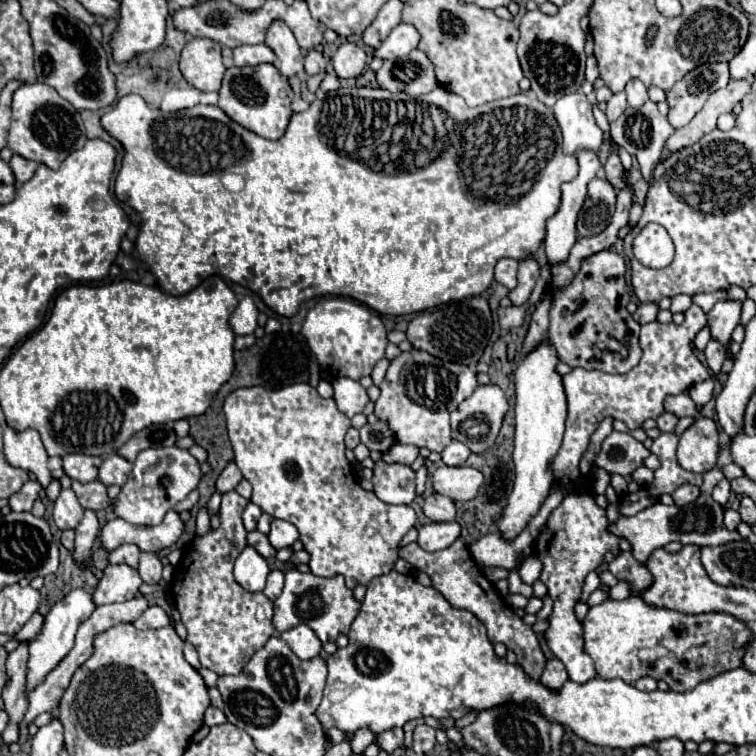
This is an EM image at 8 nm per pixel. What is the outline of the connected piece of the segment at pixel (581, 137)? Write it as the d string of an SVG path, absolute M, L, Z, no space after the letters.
M576 92L560 98L554 106L554 116L562 130L564 154L576 156L580 150L600 152L604 132L598 128L592 114L592 104L584 94Z

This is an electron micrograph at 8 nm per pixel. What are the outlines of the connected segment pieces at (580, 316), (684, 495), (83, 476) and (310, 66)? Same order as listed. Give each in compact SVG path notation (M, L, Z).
M602 250L592 254L592 258L586 258L572 284L554 294L546 338L556 346L558 358L562 362L572 368L580 366L608 374L626 374L640 362L640 324L626 308L630 302L630 292L626 288L624 276L624 258L612 250Z
M682 484L678 486L674 492L672 492L672 498L674 498L674 504L676 506L684 506L684 504L690 504L698 498L700 490L698 486L692 486L692 484Z
M68 454L64 460L64 472L78 482L92 482L98 478L98 468L102 458L86 456L86 454Z
M310 50L310 52L306 54L306 60L304 60L304 70L306 70L310 76L314 76L314 74L322 72L322 70L326 68L326 64L328 64L328 60L324 58L324 54L322 54L320 50Z

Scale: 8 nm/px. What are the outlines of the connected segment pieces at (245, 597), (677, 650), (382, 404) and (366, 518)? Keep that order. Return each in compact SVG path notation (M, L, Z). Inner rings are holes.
M238 492L222 494L220 528L208 530L204 536L196 536L180 562L174 566L170 580L172 600L182 616L182 624L188 630L186 642L190 642L200 658L200 664L218 676L240 674L244 664L260 650L274 634L274 604L262 592L244 590L232 574L232 566L246 546L246 528L242 524L242 512L248 500Z
M630 594L624 600L606 598L598 606L590 606L586 618L582 620L584 628L584 652L594 660L598 678L612 680L620 678L626 684L634 684L642 676L650 676L654 680L664 680L674 692L690 692L700 682L714 678L716 674L734 670L742 666L742 656L746 652L744 644L750 642L752 632L736 618L724 612L708 612L708 614L682 614L668 608L654 608L644 604L638 594Z
M412 348L390 362L384 382L380 384L380 398L374 402L374 412L396 432L396 442L440 452L448 442L452 442L450 412L456 410L456 406L468 398L476 386L476 372L468 366L444 362Z
M290 384L290 386L284 386L280 390L268 390L268 388L262 388L262 386L250 386L250 388L238 388L234 392L228 394L226 402L224 402L224 416L226 416L226 424L228 424L228 436L230 436L230 442L232 442L232 448L234 448L234 462L236 466L240 468L242 476L252 484L252 502L258 504L266 514L274 516L274 518L282 518L282 520L288 520L292 522L298 532L300 532L300 540L304 544L304 548L310 552L310 570L312 574L316 576L334 576L334 574L342 574L346 576L346 586L348 588L354 588L356 584L368 584L372 578L376 576L384 576L388 574L392 568L394 568L394 562L398 560L398 546L400 546L400 540L404 538L404 534L416 524L416 514L410 506L390 506L390 504L384 504L382 500L378 500L378 496L374 492L366 492L358 486L356 482L356 476L354 476L354 470L350 468L350 462L346 460L344 456L344 434L346 430L350 428L350 420L344 418L344 414L340 414L336 410L336 404L334 400L324 400L320 398L320 394L316 392L314 386L310 384Z

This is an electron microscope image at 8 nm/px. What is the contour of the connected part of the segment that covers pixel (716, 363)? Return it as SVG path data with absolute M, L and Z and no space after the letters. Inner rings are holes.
M712 338L712 340L708 342L704 354L706 354L706 362L708 362L708 366L712 368L712 372L718 374L720 368L722 368L722 362L724 362L724 346L722 346L718 340Z

